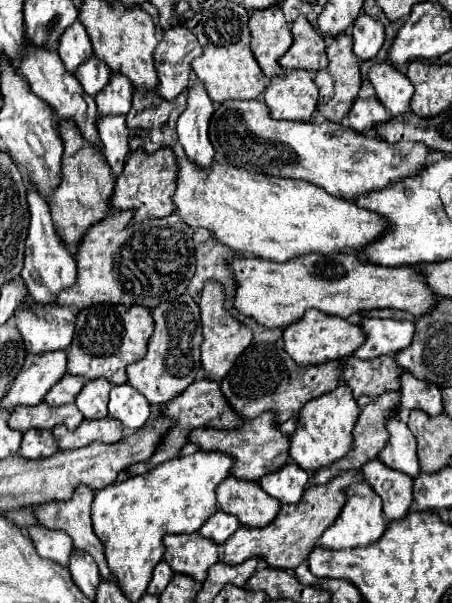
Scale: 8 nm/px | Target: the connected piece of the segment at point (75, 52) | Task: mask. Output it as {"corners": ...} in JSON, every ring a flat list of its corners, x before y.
{"corners":[[76,21,64,35,60,37,60,49,58,55,66,67,68,73,76,73,76,69,92,57,92,45,86,35,86,29,80,21]]}

